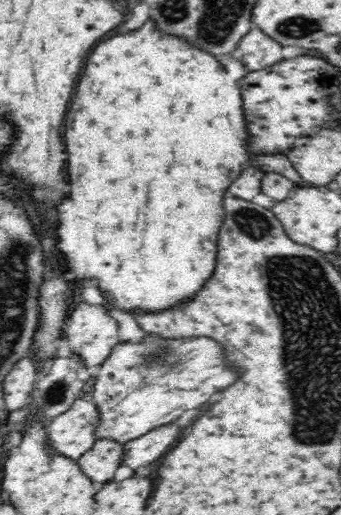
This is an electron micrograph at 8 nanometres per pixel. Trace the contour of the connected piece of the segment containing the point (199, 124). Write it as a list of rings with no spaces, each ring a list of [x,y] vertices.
[[[151,18],[141,24],[137,30],[129,30],[99,42],[85,62],[85,70],[75,88],[67,120],[65,120],[65,144],[67,144],[67,170],[71,184],[71,206],[67,212],[59,214],[59,226],[55,230],[59,242],[59,250],[67,258],[69,272],[65,274],[69,280],[83,280],[87,276],[95,276],[103,291],[113,292],[119,309],[131,312],[133,309],[158,311],[186,298],[192,297],[200,290],[201,282],[207,280],[213,272],[215,264],[215,244],[217,232],[223,224],[223,194],[225,186],[229,186],[241,174],[241,162],[249,160],[249,138],[247,123],[242,111],[240,83],[223,67],[219,57],[209,54],[203,48],[197,48],[193,42],[183,40],[181,36],[163,34],[163,30]]]

